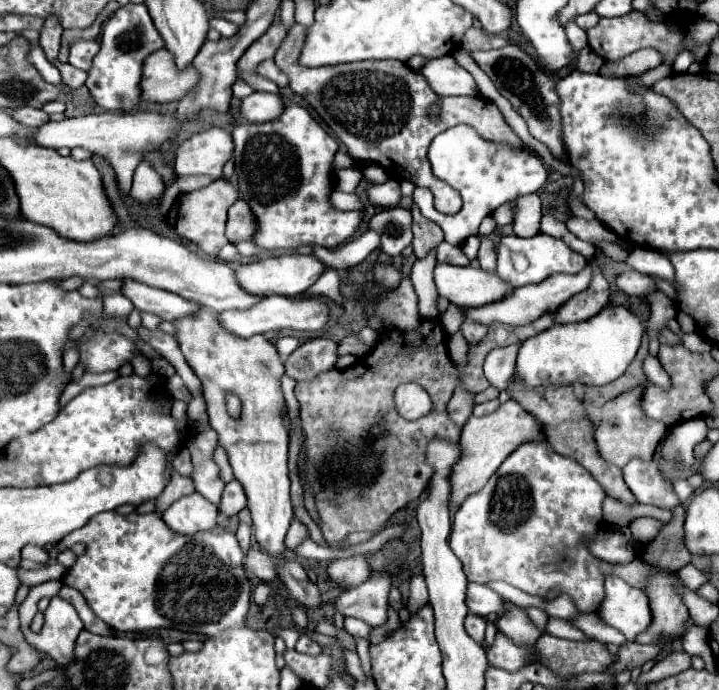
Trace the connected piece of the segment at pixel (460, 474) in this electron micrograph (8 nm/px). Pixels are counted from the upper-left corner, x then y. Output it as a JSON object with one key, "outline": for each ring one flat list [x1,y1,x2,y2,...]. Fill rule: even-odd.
{"outline":[[515,399,501,403,496,411,485,417,471,416,461,431,461,445,469,447,461,447,463,455,459,463,451,467,449,473,449,503,461,505,467,499,467,495,479,491,487,483,487,479,497,471,503,459,519,445,531,439,541,439,541,427,527,411,523,411,523,407],[481,429,487,429,489,433,483,435,485,431]]}

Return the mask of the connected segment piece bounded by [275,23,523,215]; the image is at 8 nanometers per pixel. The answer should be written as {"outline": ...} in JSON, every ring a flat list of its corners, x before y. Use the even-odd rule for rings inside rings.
{"outline":[[295,23,275,53,275,63,287,75,289,87,297,95,303,95,305,101,325,119,329,129,347,147,347,153,355,161,373,161,385,169,389,169,391,161,389,177,407,179,431,189,435,209,441,213,457,213,461,205,459,193,431,173,427,149,435,135,463,123,473,125,473,129,487,141,499,141,513,149,523,149,521,139,511,131,491,101,481,97,439,97,421,73,413,73,413,69,401,61,359,61,345,63,343,67,307,69,297,63,303,39,305,27],[435,103,439,103,439,115,431,117,429,109]]}

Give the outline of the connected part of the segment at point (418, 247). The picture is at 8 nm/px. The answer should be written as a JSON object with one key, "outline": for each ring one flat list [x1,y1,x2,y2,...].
{"outline":[[411,205,413,213,413,252,417,259,425,259,431,249,437,249,443,243,443,231,433,221,425,219,419,207]]}

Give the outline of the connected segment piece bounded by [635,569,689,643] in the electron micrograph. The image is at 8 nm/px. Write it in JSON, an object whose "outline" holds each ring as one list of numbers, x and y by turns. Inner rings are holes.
{"outline":[[657,569,659,573,653,573,645,585,645,593,649,597,651,605,651,625,639,637,637,643,655,643,663,637,675,637,683,631,683,623,689,617,687,607,681,599,681,587,683,581,665,569]]}

